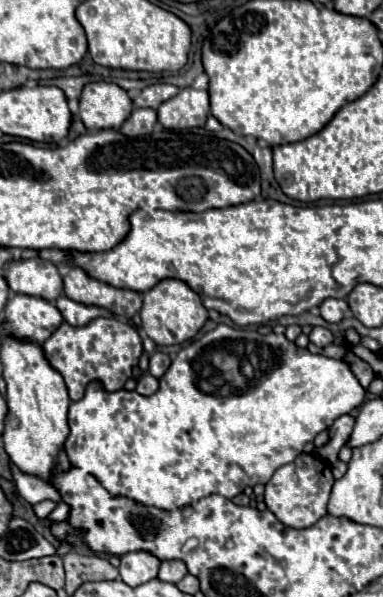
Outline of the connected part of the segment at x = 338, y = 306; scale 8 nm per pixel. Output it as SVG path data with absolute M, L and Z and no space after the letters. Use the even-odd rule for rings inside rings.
M325 299L325 301L319 305L319 311L321 311L321 317L323 317L327 323L339 323L339 321L345 317L347 301L345 301L345 299Z

